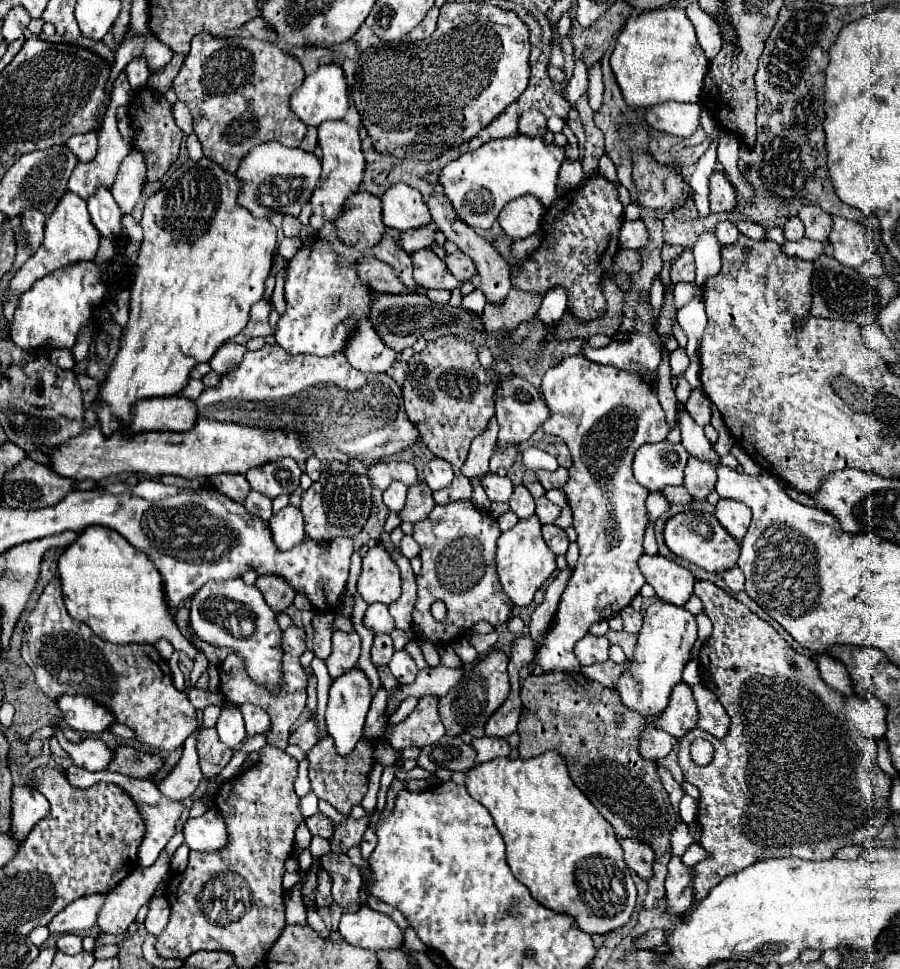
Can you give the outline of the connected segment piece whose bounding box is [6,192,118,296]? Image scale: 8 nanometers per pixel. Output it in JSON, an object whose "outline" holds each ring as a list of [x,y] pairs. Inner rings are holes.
{"outline":[[[66,192],[62,196],[62,202],[58,202],[56,210],[50,214],[50,218],[46,220],[46,230],[44,230],[44,242],[42,246],[36,250],[34,256],[30,256],[26,260],[26,264],[12,276],[10,280],[10,288],[8,294],[24,294],[26,290],[30,290],[30,286],[38,280],[44,278],[46,274],[50,274],[50,270],[58,270],[62,266],[74,264],[74,262],[82,262],[82,260],[94,260],[96,266],[102,264],[110,264],[112,258],[116,256],[118,244],[114,238],[102,238],[100,240],[100,232],[96,230],[96,226],[92,226],[90,222],[90,214],[86,208],[86,200],[78,198],[76,194]],[[100,244],[100,250],[98,250]],[[96,256],[96,258],[94,258]]]}

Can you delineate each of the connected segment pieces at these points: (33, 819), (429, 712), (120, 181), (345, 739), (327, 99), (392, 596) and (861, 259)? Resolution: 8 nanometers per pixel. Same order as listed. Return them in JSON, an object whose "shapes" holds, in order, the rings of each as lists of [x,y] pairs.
{"shapes":[[[[14,786],[12,792],[12,822],[10,822],[10,836],[16,842],[22,842],[30,830],[48,814],[46,798],[42,798],[36,790],[28,786]]],[[[422,696],[418,706],[400,722],[386,728],[386,740],[392,748],[404,750],[406,746],[426,746],[444,736],[444,726],[438,716],[438,698]]],[[[132,148],[132,152],[122,160],[120,170],[116,174],[114,184],[110,186],[110,192],[122,212],[122,216],[130,214],[140,198],[140,190],[144,184],[146,164],[142,162],[142,156]]],[[[358,668],[342,674],[330,686],[330,698],[328,698],[328,708],[326,708],[326,726],[328,726],[330,736],[334,738],[334,746],[336,746],[336,750],[338,750],[340,756],[350,754],[354,750],[354,746],[358,744],[358,740],[362,738],[362,728],[364,728],[366,714],[370,710],[370,702],[372,702],[370,680]]],[[[336,64],[318,66],[318,70],[314,74],[306,76],[302,86],[292,92],[290,110],[306,126],[320,126],[326,120],[342,120],[348,110],[348,90],[346,90],[346,78],[344,78],[342,68]]],[[[374,546],[366,552],[362,572],[358,578],[358,592],[366,604],[386,604],[398,600],[400,596],[400,572],[392,562],[388,550]]],[[[834,216],[832,220],[834,226],[828,242],[834,246],[834,258],[840,264],[858,270],[872,256],[868,230],[862,228],[860,222],[850,222],[846,218]]]]}

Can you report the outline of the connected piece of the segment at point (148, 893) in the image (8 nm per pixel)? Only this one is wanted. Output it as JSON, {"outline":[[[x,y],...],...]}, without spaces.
{"outline":[[[164,850],[152,866],[148,866],[148,868],[140,866],[132,874],[128,874],[110,894],[106,894],[106,900],[104,900],[104,904],[102,904],[102,908],[98,912],[98,926],[106,934],[124,934],[128,930],[128,926],[134,922],[138,910],[150,902],[154,892],[166,880],[168,872],[170,872],[170,854]]]}

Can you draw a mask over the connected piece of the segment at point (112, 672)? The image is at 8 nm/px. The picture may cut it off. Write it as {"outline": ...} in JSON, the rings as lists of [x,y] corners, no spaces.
{"outline":[[[58,576],[54,580],[50,580],[50,584],[44,588],[42,596],[38,598],[36,608],[32,610],[32,614],[28,618],[28,628],[26,628],[26,634],[22,640],[22,658],[32,668],[38,688],[50,700],[58,700],[62,694],[90,696],[98,704],[102,704],[110,712],[114,712],[116,722],[130,726],[136,732],[136,738],[140,742],[146,742],[158,750],[180,748],[184,744],[184,740],[198,728],[196,710],[190,704],[188,696],[174,688],[168,662],[162,662],[158,652],[148,644],[132,644],[132,646],[130,644],[128,646],[110,644],[106,640],[100,640],[84,622],[70,618],[64,602],[62,602],[62,590],[60,590]]]}

